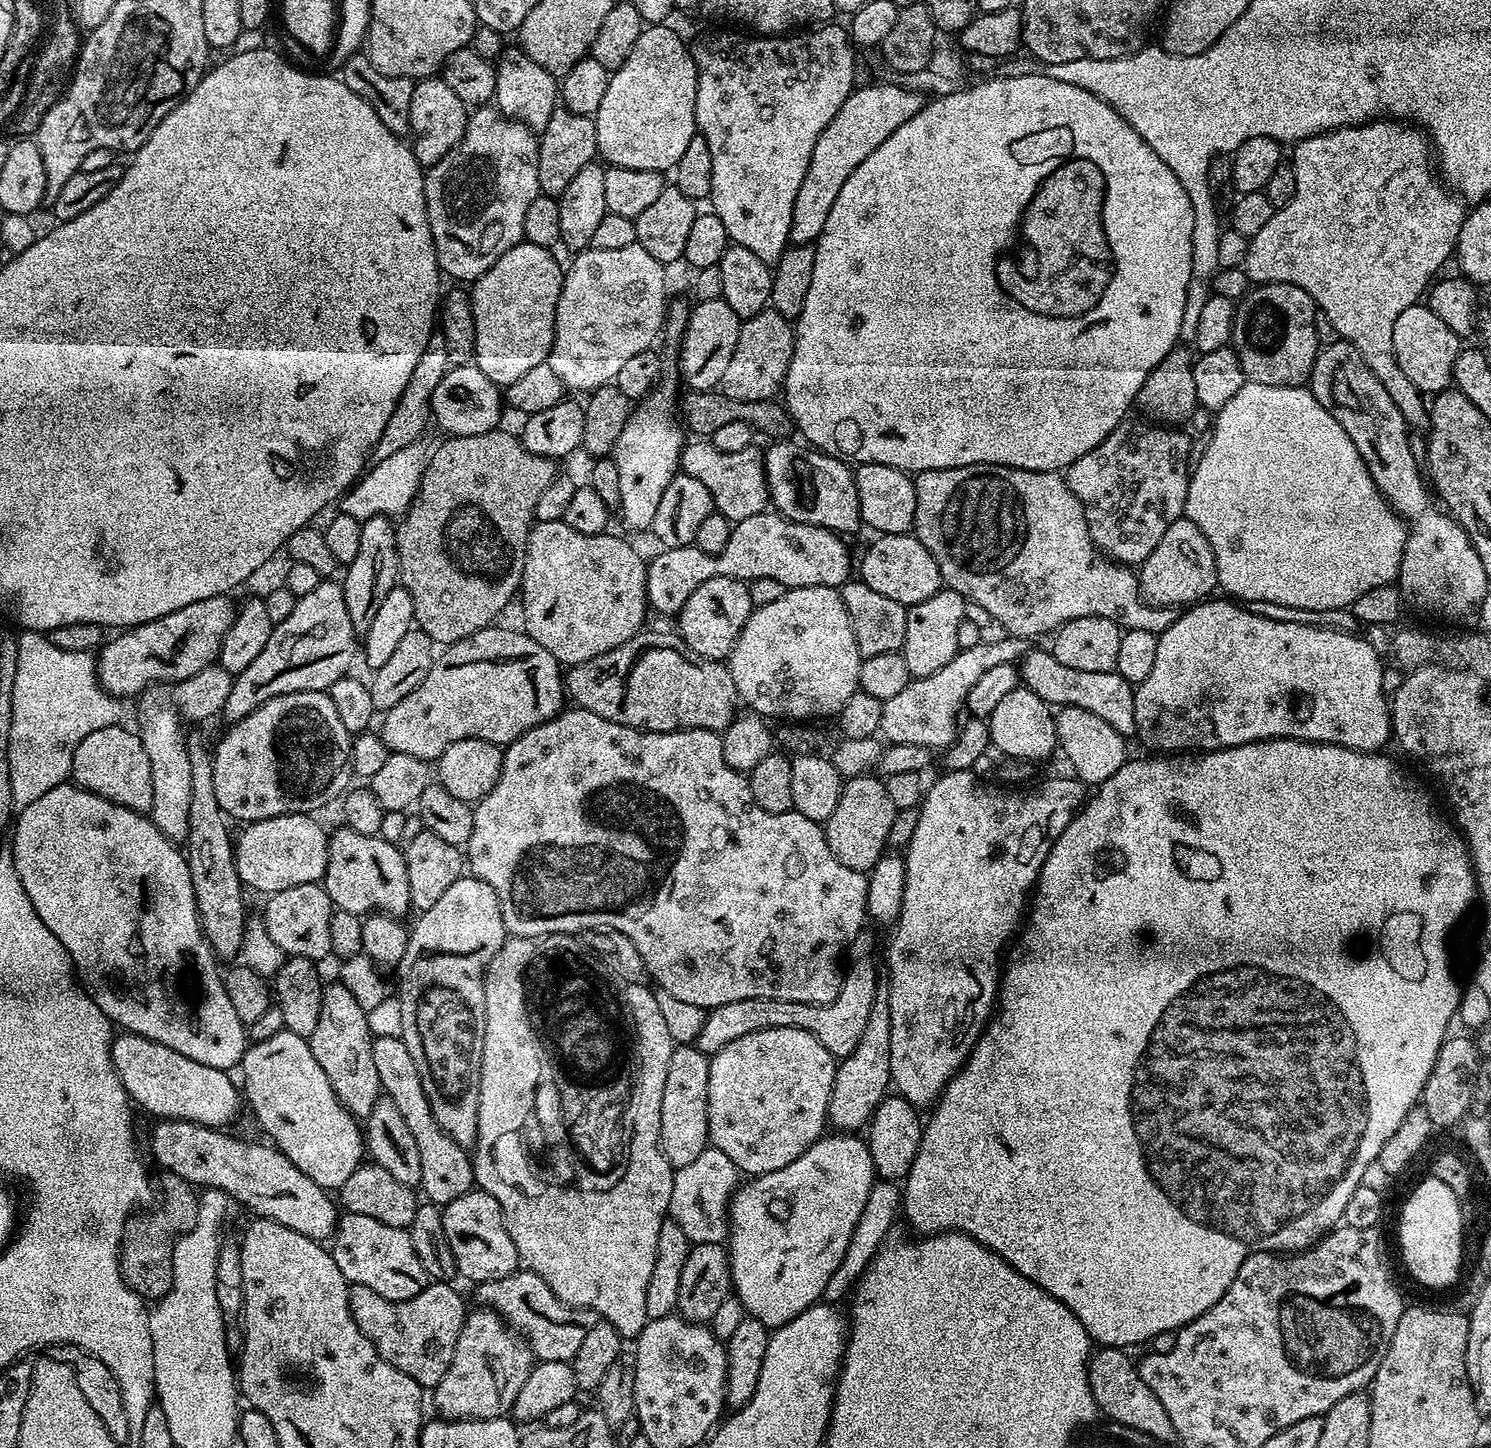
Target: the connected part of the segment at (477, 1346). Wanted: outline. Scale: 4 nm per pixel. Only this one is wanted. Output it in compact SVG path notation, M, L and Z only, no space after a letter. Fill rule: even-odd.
M491 1310L469 1311L464 1318L464 1325L458 1334L458 1346L454 1346L454 1358L450 1358L450 1366L446 1374L442 1374L442 1382L434 1390L436 1408L445 1420L493 1420L499 1416L507 1417L518 1398L518 1390L522 1390L522 1382L532 1372L534 1357L528 1341L515 1330L510 1330L504 1319Z

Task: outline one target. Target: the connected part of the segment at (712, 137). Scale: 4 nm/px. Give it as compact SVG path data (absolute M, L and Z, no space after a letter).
M824 22L819 26L813 27L811 30L800 30L795 34L751 34L752 36L743 36L740 32L716 32L713 36L708 36L705 40L698 41L696 45L693 43L690 48L694 62L696 63L696 131L699 135L706 138L706 146L710 146L710 162L712 163L711 211L715 212L718 218L722 218L722 226L726 226L726 234L732 244L746 246L746 250L751 250L754 254L758 254L758 258L762 258L762 262L766 262L770 266L777 264L785 248L789 247L790 241L788 235L790 234L790 222L794 214L794 198L798 198L798 189L800 189L802 182L806 178L806 166L810 166L810 154L814 154L814 142L818 142L818 134L822 134L822 130L826 130L826 126L830 126L830 118L834 118L834 114L838 114L838 110L842 110L842 102L846 102L848 95L854 91L852 79L855 78L856 72L852 69L852 51L854 51L854 48L850 43L850 32L845 25L843 28L842 25L836 23Z

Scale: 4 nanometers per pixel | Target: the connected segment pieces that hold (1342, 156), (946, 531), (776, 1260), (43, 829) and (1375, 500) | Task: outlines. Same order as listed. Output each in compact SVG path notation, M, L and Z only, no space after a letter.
M1377 118L1367 124L1358 124L1351 128L1335 128L1333 132L1324 132L1320 136L1311 136L1299 141L1293 148L1296 148L1292 152L1293 161L1291 160L1296 170L1294 198L1290 198L1290 202L1286 202L1286 206L1275 209L1270 222L1266 222L1266 226L1262 226L1262 230L1258 230L1258 234L1250 237L1242 269L1253 285L1293 284L1304 288L1306 294L1310 294L1317 309L1324 311L1330 318L1339 339L1350 341L1364 355L1366 366L1370 366L1370 370L1374 370L1374 378L1378 378L1378 382L1382 382L1382 386L1386 386L1386 394L1390 394L1394 406L1398 406L1405 424L1416 430L1423 429L1429 423L1430 412L1426 407L1425 397L1418 390L1418 386L1414 382L1410 382L1410 378L1402 372L1402 366L1398 366L1398 358L1394 354L1394 322L1398 318L1398 314L1402 314L1402 310L1417 303L1427 293L1430 285L1437 279L1438 273L1436 271L1447 260L1453 259L1460 227L1466 215L1466 208L1463 208L1465 205L1459 195L1453 194L1441 183L1433 161L1432 164L1428 161L1428 152L1430 156L1429 137L1419 127L1405 126L1392 118Z
M971 464L970 466L958 466L957 468L935 468L919 473L914 480L916 486L916 523L914 535L918 537L934 554L934 558L940 567L940 579L949 588L953 588L958 594L964 596L965 601L978 603L987 611L997 625L999 623L1009 636L1021 636L1036 638L1043 632L1053 633L1061 624L1074 618L1083 616L1101 616L1110 618L1127 630L1150 630L1157 634L1166 631L1176 621L1178 612L1174 608L1155 608L1149 604L1140 593L1139 575L1131 567L1115 563L1107 558L1101 558L1094 551L1090 530L1086 526L1086 514L1082 502L1068 489L1068 481L1060 472L1035 472L1034 470L1022 470L1011 468L1005 464Z
M828 1134L817 1140L816 1143L811 1144L801 1156L794 1158L794 1162L790 1162L790 1166L782 1166L782 1170L774 1170L770 1174L751 1177L747 1181L749 1184L747 1182L741 1183L736 1191L732 1193L732 1203L728 1206L728 1223L730 1227L726 1241L729 1270L731 1272L731 1287L734 1289L735 1299L742 1302L745 1313L758 1318L758 1322L765 1324L769 1330L780 1328L786 1322L798 1318L798 1314L805 1312L807 1308L812 1307L823 1297L826 1282L830 1282L834 1270L838 1270L838 1266L852 1241L854 1228L858 1226L860 1215L866 1206L866 1198L870 1198L870 1190L874 1183L874 1169L872 1167L872 1155L867 1143L861 1137L859 1140L859 1135L856 1134L832 1135L836 1136Z
M72 782L60 784L54 790L46 790L42 798L30 802L30 806L23 808L22 814L15 817L11 832L10 851L14 858L14 866L18 870L18 878L22 878L22 890L26 890L26 898L30 898L30 902L36 906L38 918L43 920L48 920L50 916L48 904L56 903L56 912L64 916L64 921L61 922L60 928L58 926L52 928L54 938L58 938L58 942L66 946L79 983L84 991L91 995L92 1001L99 1006L102 1014L106 1014L113 1025L120 1027L121 1024L124 1032L133 1032L136 1036L144 1036L170 1050L178 1050L178 1054L186 1054L186 1058L194 1058L194 1062L202 1062L202 1066L214 1066L225 1070L232 1070L235 1064L237 1067L243 1061L244 1049L249 1047L250 1041L246 1026L238 1018L238 1013L235 1012L230 997L226 994L221 969L216 969L218 957L204 937L185 853L181 849L179 852L176 849L179 847L173 841L167 840L153 826L147 815L132 812L106 798L95 796L92 792L85 792Z
M1245 382L1242 390L1238 390L1238 394L1234 394L1234 398L1230 398L1230 402L1226 402L1226 406L1215 413L1214 420L1216 429L1208 436L1206 454L1202 454L1202 458L1190 472L1184 516L1194 522L1194 526L1198 526L1202 534L1206 534L1206 542L1210 542L1216 555L1216 583L1229 592L1225 592L1229 597L1240 602L1261 600L1282 606L1302 607L1305 610L1351 609L1353 602L1362 598L1366 590L1386 586L1397 579L1408 529L1404 521L1392 511L1392 505L1384 499L1362 454L1358 454L1354 442L1350 442L1350 434L1342 430L1340 423L1320 405L1311 390L1304 386L1283 388Z

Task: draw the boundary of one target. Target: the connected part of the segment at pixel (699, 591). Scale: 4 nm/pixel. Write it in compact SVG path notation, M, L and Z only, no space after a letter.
M715 576L706 582L702 582L682 606L678 613L680 620L680 636L684 639L683 647L691 655L699 656L702 660L719 660L723 661L730 653L742 626L746 624L753 610L748 593L748 584L742 580L735 580L733 576Z

